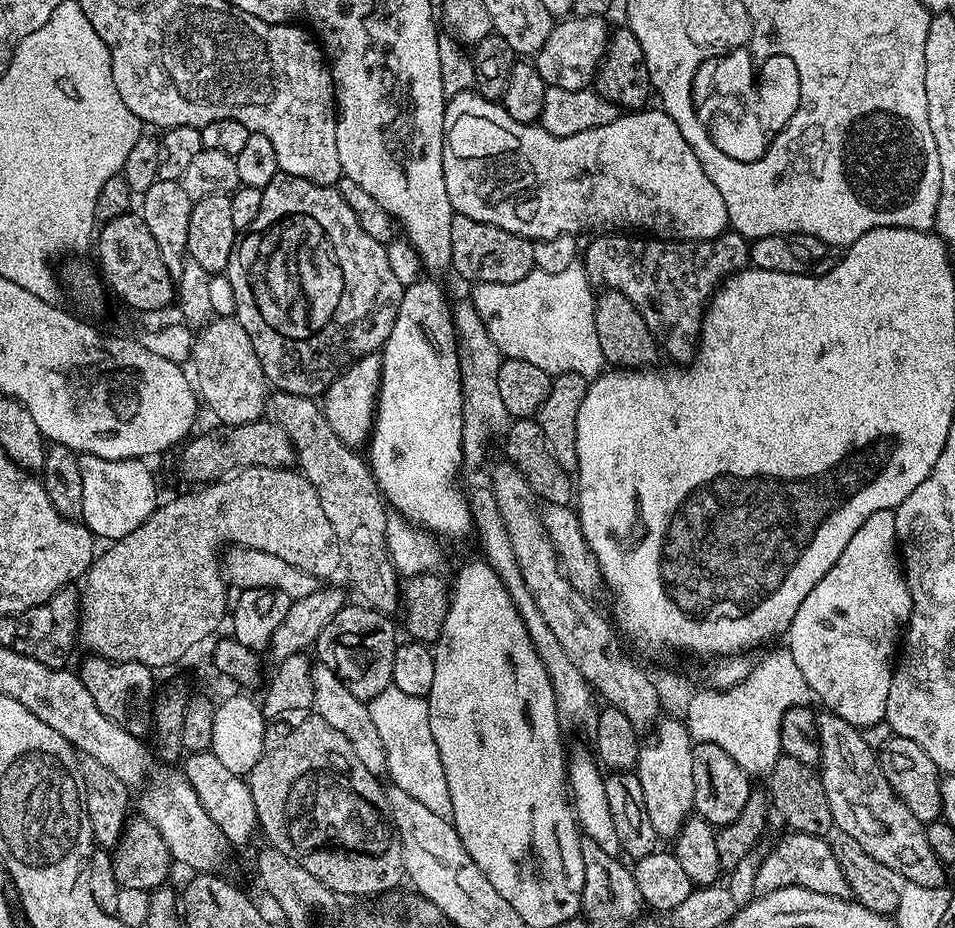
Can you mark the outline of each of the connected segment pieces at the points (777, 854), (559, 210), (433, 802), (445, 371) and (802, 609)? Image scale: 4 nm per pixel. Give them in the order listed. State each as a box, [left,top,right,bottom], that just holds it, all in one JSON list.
[[756,830,852,900],[442,90,729,242],[376,705,451,817],[366,278,474,540],[786,508,911,730]]

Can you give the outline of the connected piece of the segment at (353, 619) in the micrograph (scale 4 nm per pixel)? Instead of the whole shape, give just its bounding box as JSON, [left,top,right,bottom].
[314,604,398,702]

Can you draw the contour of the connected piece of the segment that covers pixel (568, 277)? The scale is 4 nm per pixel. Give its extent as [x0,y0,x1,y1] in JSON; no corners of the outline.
[470,263,606,382]

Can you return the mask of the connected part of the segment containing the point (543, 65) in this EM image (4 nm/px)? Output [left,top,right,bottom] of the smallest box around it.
[534,16,610,90]

